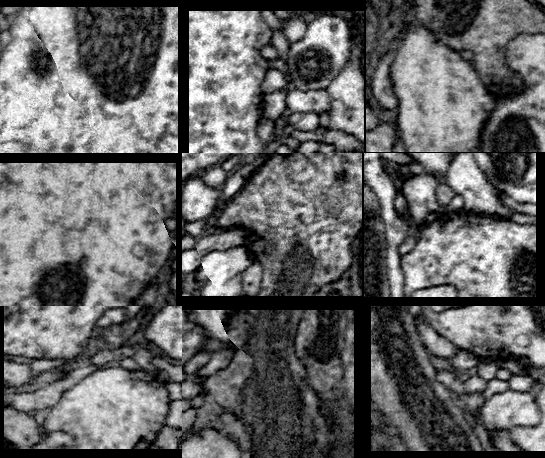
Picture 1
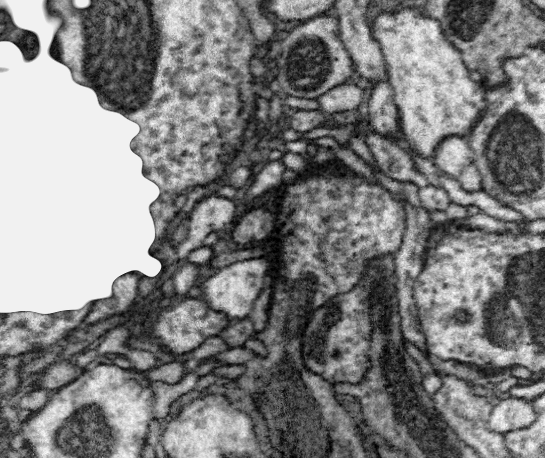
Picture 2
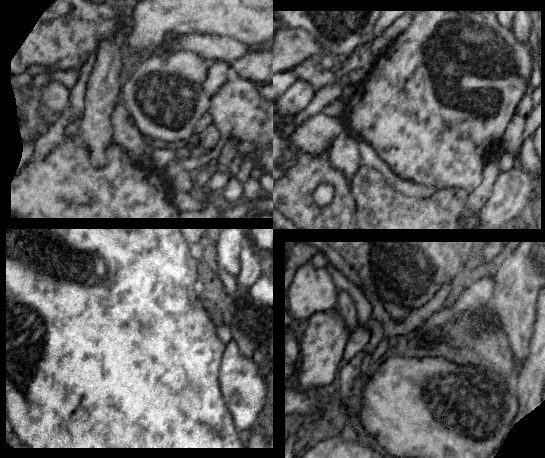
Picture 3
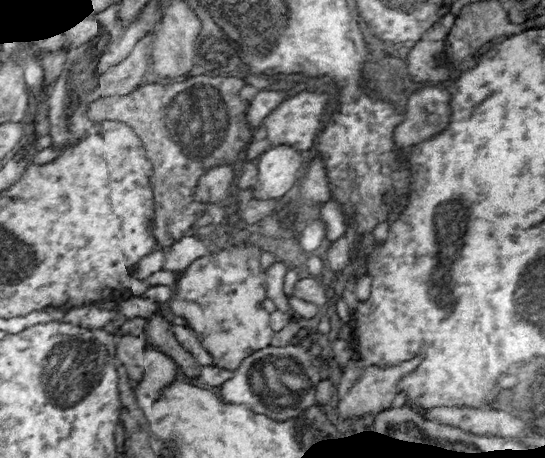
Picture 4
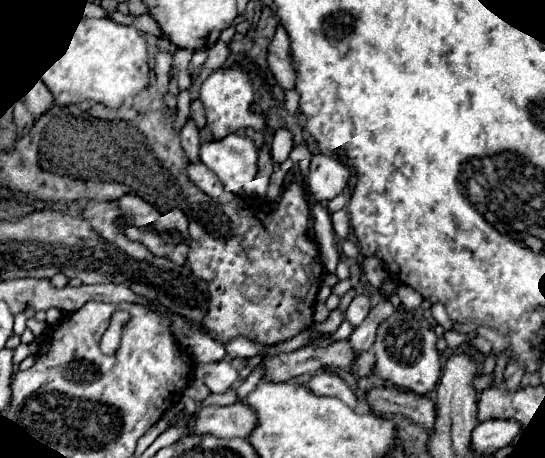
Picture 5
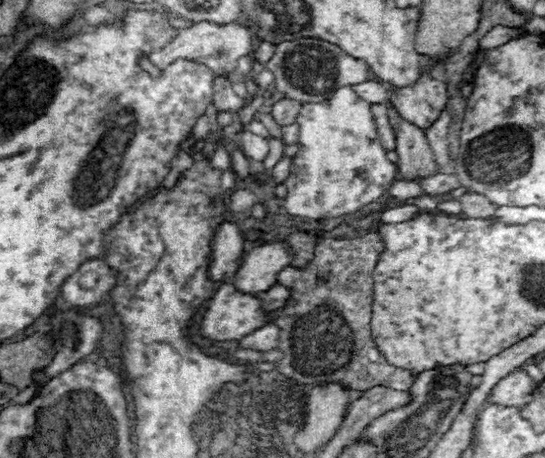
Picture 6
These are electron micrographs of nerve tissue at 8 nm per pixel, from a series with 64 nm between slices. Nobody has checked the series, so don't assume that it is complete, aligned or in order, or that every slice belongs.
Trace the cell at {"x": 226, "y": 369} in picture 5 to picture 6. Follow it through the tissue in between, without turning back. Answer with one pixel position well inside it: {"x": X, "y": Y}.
{"x": 439, "y": 134}

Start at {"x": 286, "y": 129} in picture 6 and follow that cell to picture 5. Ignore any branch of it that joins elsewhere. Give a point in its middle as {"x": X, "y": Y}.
{"x": 359, "y": 307}

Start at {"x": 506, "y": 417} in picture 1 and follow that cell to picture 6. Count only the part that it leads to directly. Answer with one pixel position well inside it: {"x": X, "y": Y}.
{"x": 512, "y": 391}

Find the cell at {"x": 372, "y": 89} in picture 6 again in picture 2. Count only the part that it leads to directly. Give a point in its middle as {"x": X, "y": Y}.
{"x": 348, "y": 97}

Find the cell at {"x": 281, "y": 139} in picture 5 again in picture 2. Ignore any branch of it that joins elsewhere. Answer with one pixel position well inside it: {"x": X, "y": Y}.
{"x": 201, "y": 256}

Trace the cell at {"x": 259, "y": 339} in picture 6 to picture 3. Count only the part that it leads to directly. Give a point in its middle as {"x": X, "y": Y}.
{"x": 359, "y": 338}

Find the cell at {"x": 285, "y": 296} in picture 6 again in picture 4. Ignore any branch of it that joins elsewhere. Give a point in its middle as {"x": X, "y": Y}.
{"x": 256, "y": 145}

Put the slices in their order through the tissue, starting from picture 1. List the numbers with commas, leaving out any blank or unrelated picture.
1, 5, 2, 3, 4, 6

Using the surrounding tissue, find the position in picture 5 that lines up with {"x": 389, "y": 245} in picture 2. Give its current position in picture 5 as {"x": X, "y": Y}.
{"x": 207, "y": 316}

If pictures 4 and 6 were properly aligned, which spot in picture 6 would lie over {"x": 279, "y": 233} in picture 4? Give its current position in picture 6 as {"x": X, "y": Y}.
{"x": 269, "y": 213}

